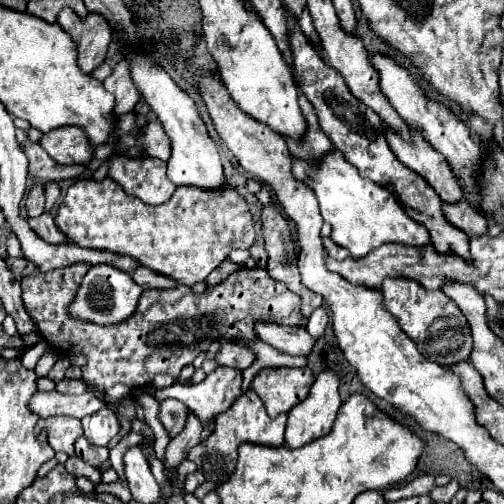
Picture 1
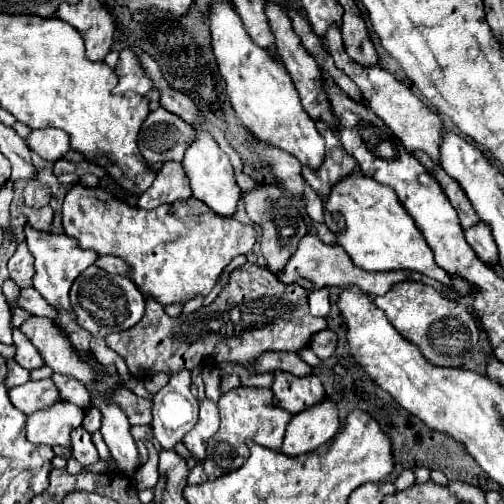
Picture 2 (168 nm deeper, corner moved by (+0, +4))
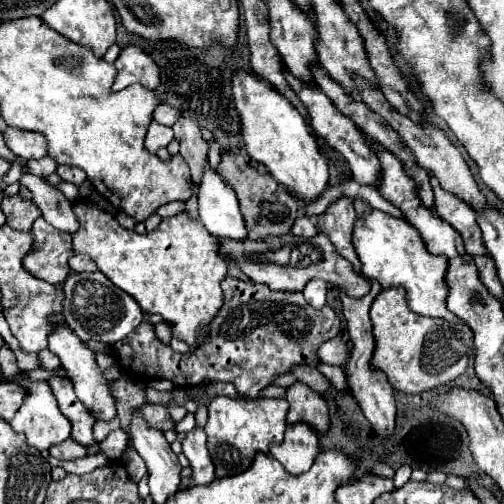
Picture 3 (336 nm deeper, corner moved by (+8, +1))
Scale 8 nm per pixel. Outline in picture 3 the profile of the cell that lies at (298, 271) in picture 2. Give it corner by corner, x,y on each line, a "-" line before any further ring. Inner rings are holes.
318,233
312,239
306,239
306,247
304,247
304,239
294,237
294,235
268,237
268,239
262,239
262,241
254,241
254,239
244,239
244,241
218,239
218,243
220,243
220,255
226,261
234,259
236,265
240,267
240,271
250,281
268,285
272,291
302,291
304,285
310,279
316,279
316,277
324,279
326,283
332,283
336,287
342,287
350,297
364,297
370,291
368,279
354,273
352,265
336,253
334,245
322,233
-
286,245
288,245
288,249
292,249
290,251
290,261
288,261
288,265
280,265
280,263
274,261
274,253
280,251
282,247
286,247

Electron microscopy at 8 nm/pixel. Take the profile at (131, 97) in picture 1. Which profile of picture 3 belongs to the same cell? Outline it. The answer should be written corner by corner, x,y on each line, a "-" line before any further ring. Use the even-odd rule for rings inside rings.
126,47
116,59
118,77
114,81
114,91
126,89
132,83
142,83
148,89
156,89
160,85
160,67
158,63
146,55
140,47

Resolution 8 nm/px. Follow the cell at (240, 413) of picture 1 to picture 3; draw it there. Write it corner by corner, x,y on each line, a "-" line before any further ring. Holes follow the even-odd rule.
216,397
208,405
208,423
204,427
208,435
208,451
216,465
216,477
232,477
246,471
256,453
268,453
270,443
282,443
286,431
286,399
232,399

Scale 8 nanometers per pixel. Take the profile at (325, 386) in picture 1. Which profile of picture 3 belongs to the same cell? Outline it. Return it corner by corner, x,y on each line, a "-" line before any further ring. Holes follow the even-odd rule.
288,425
282,445
270,447
270,455
278,459
290,475
306,473
318,453
318,435
308,425

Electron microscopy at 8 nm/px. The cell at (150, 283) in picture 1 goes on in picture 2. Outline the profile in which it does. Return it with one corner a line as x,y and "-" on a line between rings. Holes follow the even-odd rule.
100,256
96,266
104,268
110,274
120,274
120,276
128,276
128,264
124,264
124,260
120,260
118,256

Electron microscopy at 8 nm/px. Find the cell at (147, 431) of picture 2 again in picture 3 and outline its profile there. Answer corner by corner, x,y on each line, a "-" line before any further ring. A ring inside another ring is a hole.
116,429
100,443
100,453
110,459
120,459
126,447
128,447
128,437
124,435
122,429

